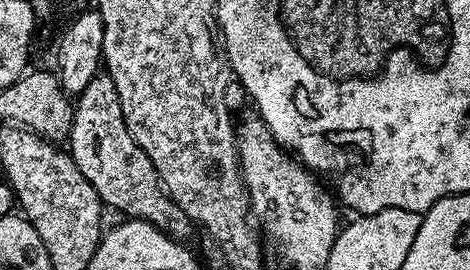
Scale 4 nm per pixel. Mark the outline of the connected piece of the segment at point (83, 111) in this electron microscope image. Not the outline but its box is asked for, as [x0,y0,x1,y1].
[66,74,194,238]

